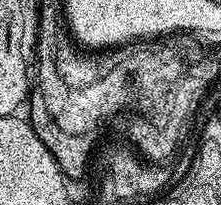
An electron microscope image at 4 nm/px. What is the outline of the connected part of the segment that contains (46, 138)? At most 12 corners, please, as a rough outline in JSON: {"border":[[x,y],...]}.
{"border":[[131,41],[97,79],[35,71],[29,122],[64,176],[82,178],[117,109],[161,101],[183,67]]}

